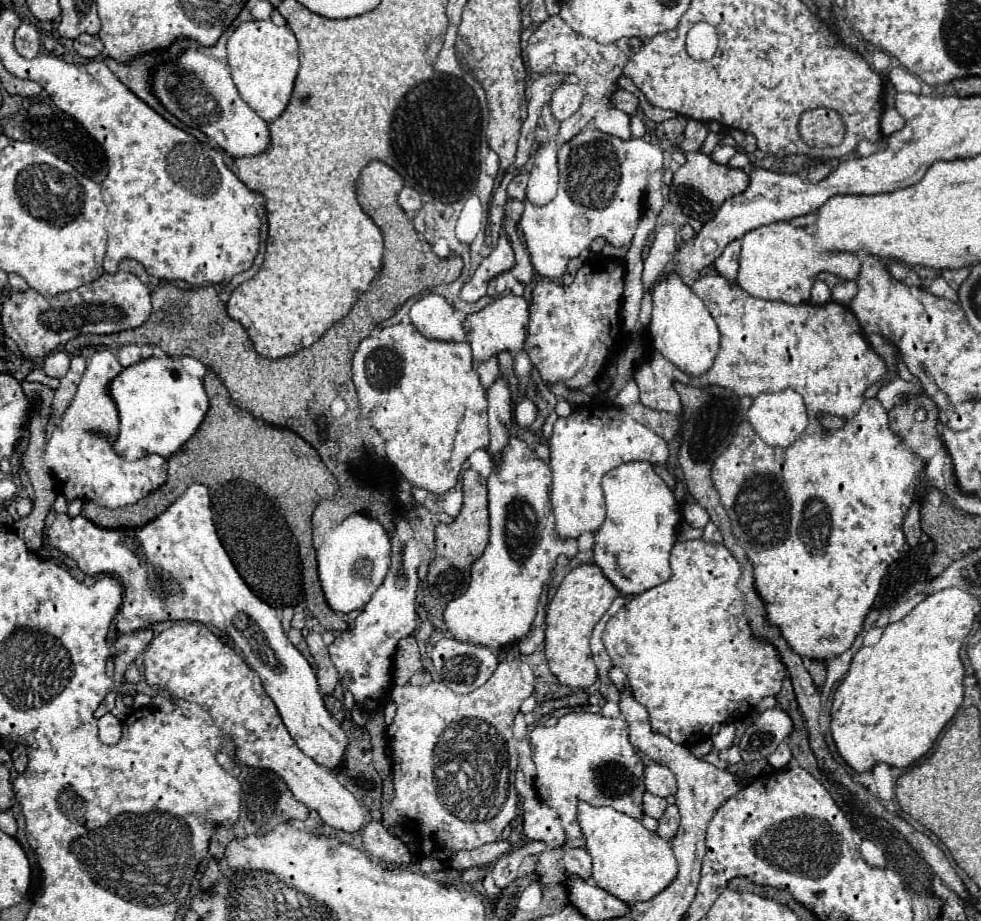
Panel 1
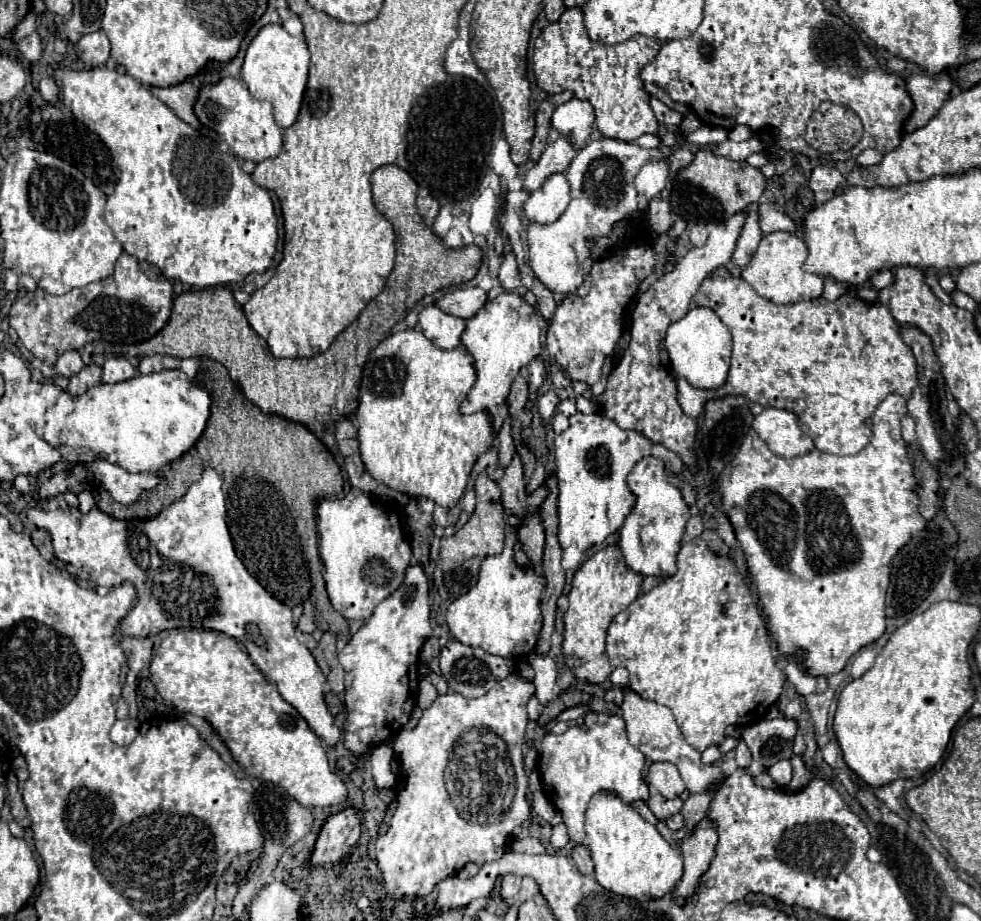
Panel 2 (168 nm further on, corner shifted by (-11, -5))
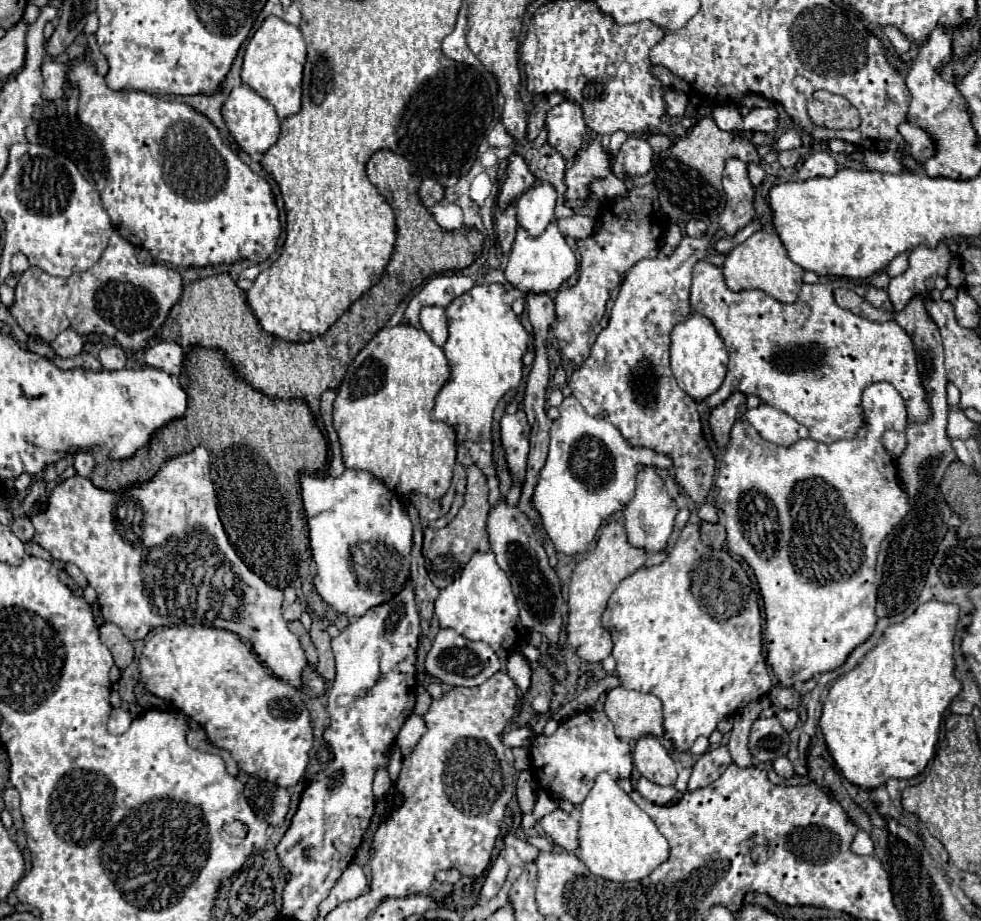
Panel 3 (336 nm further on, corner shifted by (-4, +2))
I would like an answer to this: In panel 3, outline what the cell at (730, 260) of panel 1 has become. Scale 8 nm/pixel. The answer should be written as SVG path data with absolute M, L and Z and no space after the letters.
M731 159L725 165L723 187L727 195L725 211L719 217L719 225L727 235L739 233L749 221L755 219L753 187L747 177L747 165L739 159Z

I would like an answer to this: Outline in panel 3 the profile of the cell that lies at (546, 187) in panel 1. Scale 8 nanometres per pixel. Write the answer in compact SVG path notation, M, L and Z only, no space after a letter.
M543 181L525 191L517 199L517 219L521 227L525 227L531 237L537 237L547 229L547 225L555 219L555 203L557 203L557 189Z

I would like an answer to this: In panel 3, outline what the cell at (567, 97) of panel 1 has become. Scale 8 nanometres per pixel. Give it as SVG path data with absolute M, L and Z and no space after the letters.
M565 99L563 103L559 103L547 113L545 125L549 133L549 143L567 161L571 161L571 157L575 157L575 153L581 149L587 133L587 125L579 103Z

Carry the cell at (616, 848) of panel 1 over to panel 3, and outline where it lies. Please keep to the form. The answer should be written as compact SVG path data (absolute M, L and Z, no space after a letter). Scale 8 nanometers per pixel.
M609 773L595 779L593 789L581 805L579 859L587 869L609 881L641 881L669 859L669 843L655 827L653 819L641 811Z

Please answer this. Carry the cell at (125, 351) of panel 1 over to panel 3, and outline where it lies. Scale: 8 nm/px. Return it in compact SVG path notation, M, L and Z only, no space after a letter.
M171 341L151 343L145 349L145 363L157 369L163 369L171 375L179 375L183 363L183 349Z

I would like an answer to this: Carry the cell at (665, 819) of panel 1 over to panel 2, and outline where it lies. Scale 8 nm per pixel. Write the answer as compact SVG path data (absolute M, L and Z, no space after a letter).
M690 794L690 798L683 803L681 814L684 816L685 825L694 828L705 817L712 794Z

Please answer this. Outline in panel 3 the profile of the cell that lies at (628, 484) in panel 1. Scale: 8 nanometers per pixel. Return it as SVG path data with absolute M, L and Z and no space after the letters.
M649 465L639 467L635 497L625 507L623 513L625 513L625 531L627 531L629 545L633 545L637 549L643 549L647 553L667 549L667 539L673 531L673 519L679 513L679 507L675 505L675 501L665 491L665 485L663 485L661 477L657 475L655 467L649 467Z

